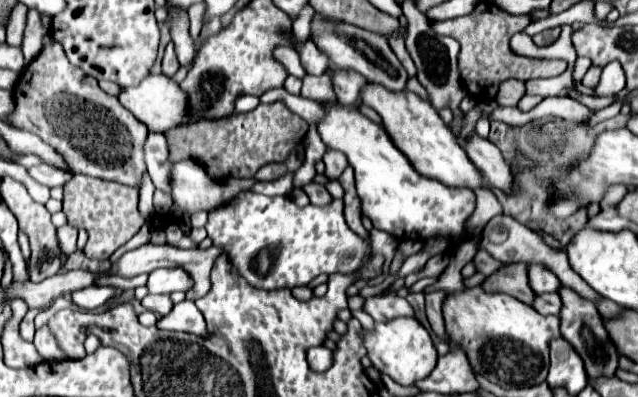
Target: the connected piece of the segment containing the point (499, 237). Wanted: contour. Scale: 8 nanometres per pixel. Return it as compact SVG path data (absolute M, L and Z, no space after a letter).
M505 214L495 216L495 218L485 226L485 230L483 230L481 246L483 246L483 250L487 250L495 260L499 260L499 262L503 262L503 264L515 264L515 262L523 262L523 264L527 264L527 266L531 266L531 264L541 264L543 268L551 270L551 272L561 280L561 286L577 292L581 298L585 298L585 300L589 300L589 302L593 302L593 304L601 300L601 294L597 294L595 290L591 290L591 286L587 286L587 282L583 282L583 278L581 278L577 272L573 272L573 268L571 268L569 262L567 262L565 250L557 250L557 248L547 246L545 240L543 240L543 236L539 236L535 230L523 226L521 222L517 222L517 220L511 218L511 216L505 216Z

